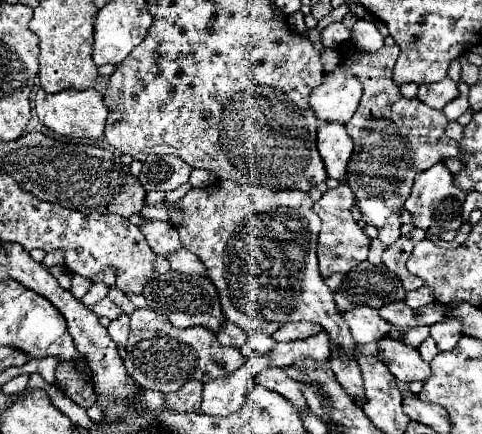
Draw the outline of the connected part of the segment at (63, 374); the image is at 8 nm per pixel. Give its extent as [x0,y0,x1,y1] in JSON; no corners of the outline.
[55,363,96,409]

